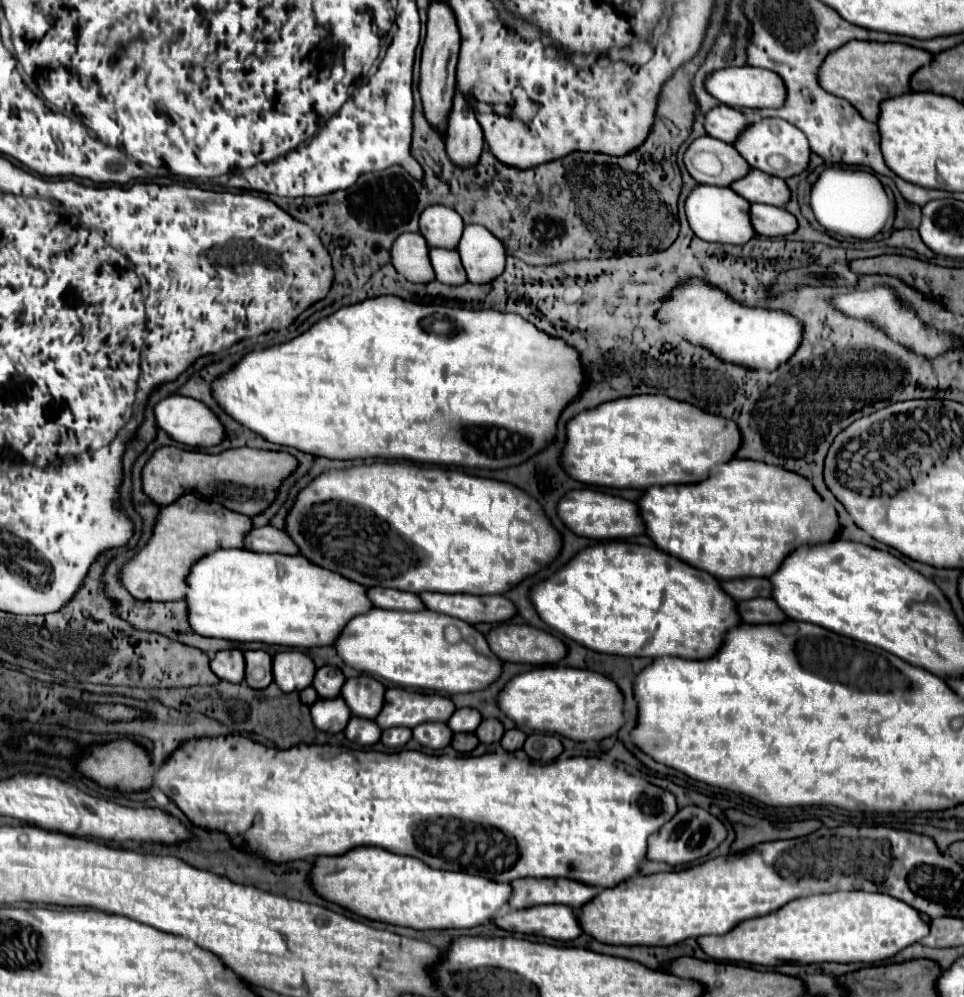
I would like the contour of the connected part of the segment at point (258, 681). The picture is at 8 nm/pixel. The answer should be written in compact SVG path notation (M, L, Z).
M248 650L244 652L246 660L246 676L244 682L250 688L264 688L272 682L272 658L264 650Z

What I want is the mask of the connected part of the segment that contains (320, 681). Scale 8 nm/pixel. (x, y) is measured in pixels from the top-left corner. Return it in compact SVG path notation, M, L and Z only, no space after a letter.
M322 666L316 670L316 676L314 676L314 690L318 692L320 698L336 698L340 694L340 688L344 684L344 674L340 668L336 666Z

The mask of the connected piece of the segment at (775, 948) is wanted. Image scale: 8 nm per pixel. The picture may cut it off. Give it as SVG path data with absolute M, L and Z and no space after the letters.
M832 892L788 902L768 918L742 922L724 938L698 938L700 946L714 960L736 960L760 966L780 962L878 962L920 942L930 934L930 922L920 918L906 902L870 892Z

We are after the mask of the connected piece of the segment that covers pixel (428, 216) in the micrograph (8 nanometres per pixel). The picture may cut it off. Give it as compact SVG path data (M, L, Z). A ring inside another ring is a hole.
M430 204L420 216L420 234L430 246L456 248L462 230L462 216L444 204Z

